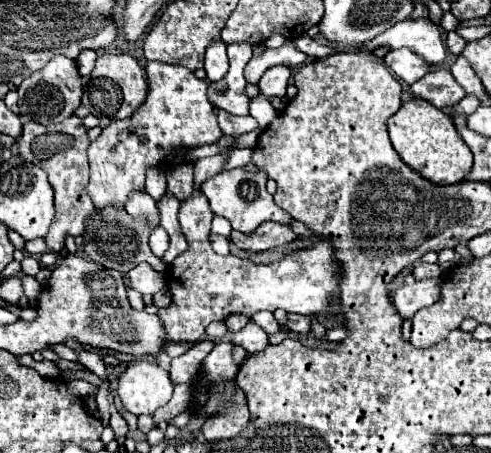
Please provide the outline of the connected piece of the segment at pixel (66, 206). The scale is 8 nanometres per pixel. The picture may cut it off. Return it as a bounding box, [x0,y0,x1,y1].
[17,116,95,252]

